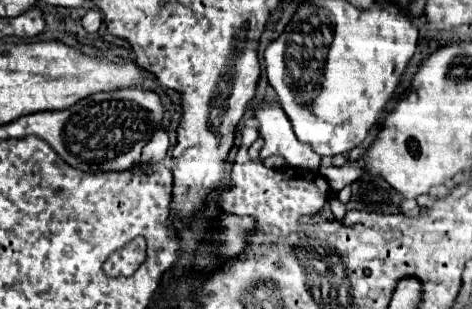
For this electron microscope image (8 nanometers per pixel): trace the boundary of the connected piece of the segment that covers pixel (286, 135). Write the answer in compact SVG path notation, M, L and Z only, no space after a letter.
M265 98L255 108L255 118L259 120L259 136L263 138L263 146L259 150L259 158L265 160L273 154L283 156L293 168L305 168L305 170L317 170L321 158L303 142L297 140L293 126L283 112L281 104L277 100Z

